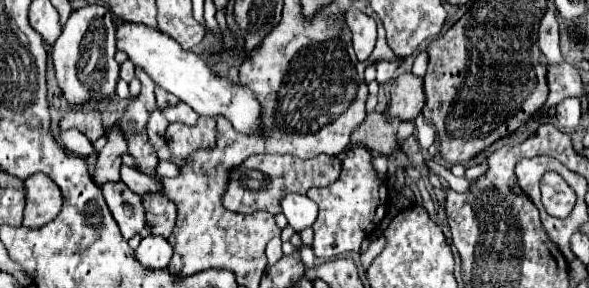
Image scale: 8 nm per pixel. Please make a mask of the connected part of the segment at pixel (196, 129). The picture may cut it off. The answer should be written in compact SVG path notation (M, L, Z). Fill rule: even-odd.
M199 118L195 126L185 126L181 122L169 124L167 128L167 142L169 150L173 150L173 156L187 158L191 152L213 146L213 140L217 136L215 118Z

